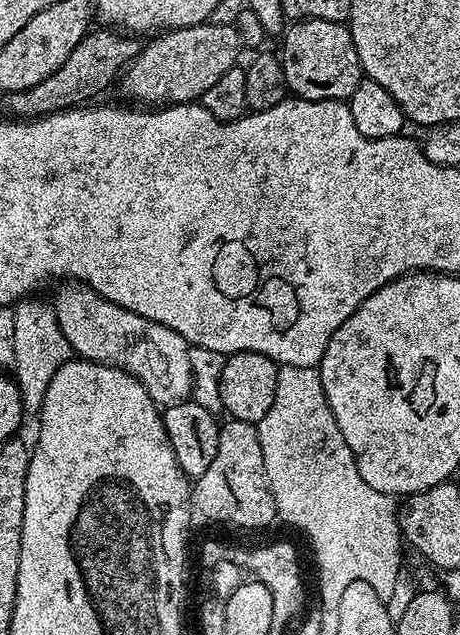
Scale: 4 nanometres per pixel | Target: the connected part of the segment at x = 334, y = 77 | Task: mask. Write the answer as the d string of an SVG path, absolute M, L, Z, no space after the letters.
M297 19L284 30L279 56L289 92L303 101L345 101L363 80L359 51L355 51L348 24L323 19Z

